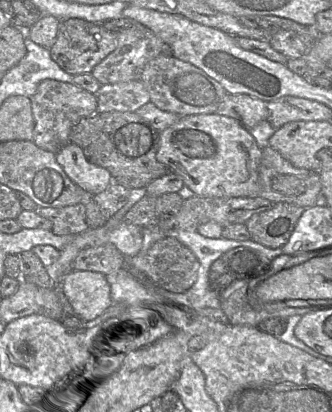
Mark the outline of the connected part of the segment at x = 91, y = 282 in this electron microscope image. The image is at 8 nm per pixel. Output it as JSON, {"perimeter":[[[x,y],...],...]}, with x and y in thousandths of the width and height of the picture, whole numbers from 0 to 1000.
{"perimeter":[[[214,658],[193,670],[184,704],[211,743],[256,779],[295,769],[340,735],[331,689],[298,660]]]}

